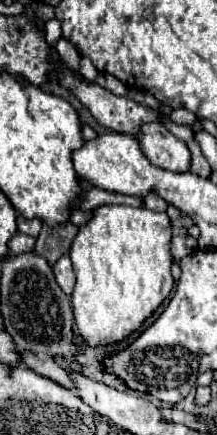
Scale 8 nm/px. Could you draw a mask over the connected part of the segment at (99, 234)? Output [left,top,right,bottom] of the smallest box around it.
[71,205,173,347]

